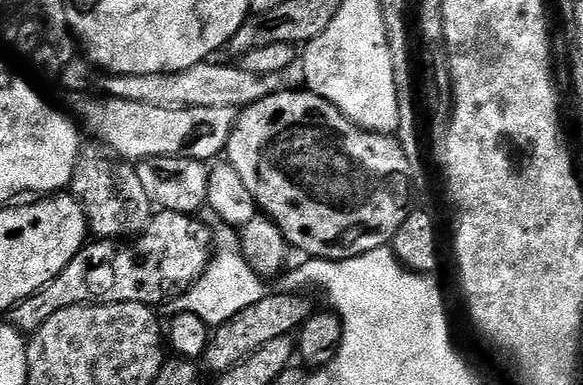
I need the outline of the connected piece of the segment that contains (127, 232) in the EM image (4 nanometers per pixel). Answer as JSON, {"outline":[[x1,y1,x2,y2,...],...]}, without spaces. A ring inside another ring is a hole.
{"outline":[[81,157,72,174,70,190,84,210,89,231,97,239,128,240,147,228,154,203,146,196,142,180,138,180,135,169,127,161,108,158]]}

